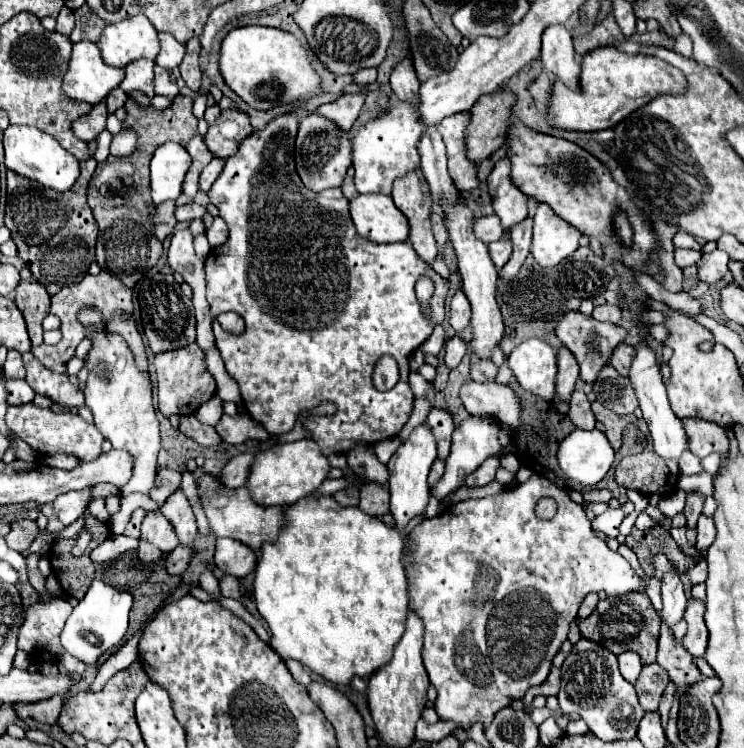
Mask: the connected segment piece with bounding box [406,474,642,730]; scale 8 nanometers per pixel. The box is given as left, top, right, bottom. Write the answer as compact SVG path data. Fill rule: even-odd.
M532 474L532 478L528 482L516 484L514 488L508 488L508 490L496 494L496 496L486 496L486 498L480 498L480 500L458 502L458 504L450 506L444 514L428 518L428 520L422 520L420 524L416 524L410 530L408 536L410 536L410 542L414 544L412 546L414 552L410 554L410 564L406 566L406 576L408 576L408 584L410 584L410 590L408 590L410 592L410 606L412 606L412 610L418 614L418 618L424 624L422 658L424 658L424 668L426 668L426 672L430 676L430 682L438 690L436 712L438 712L438 716L444 722L448 722L448 720L456 722L456 726L462 728L462 730L468 730L474 724L482 724L484 728L490 726L490 722L492 722L492 718L494 718L494 714L498 710L510 706L512 700L524 698L528 688L538 686L538 684L542 684L546 680L546 676L548 676L548 672L552 668L552 658L560 650L560 644L566 640L570 622L578 616L578 608L580 608L580 604L582 604L586 594L604 590L608 596L622 596L628 590L642 590L640 578L634 574L630 564L618 552L612 552L606 546L606 542L592 532L592 526L590 526L590 520L586 518L584 508L580 504L576 504L568 496L568 492L564 488L558 488L554 482L550 482L550 480L546 480L544 476L538 476L538 474ZM542 496L552 496L552 498L560 500L558 502L558 514L552 520L540 520L534 514L534 506L536 506L536 502ZM502 602L504 602L504 614L494 614L496 606L502 604Z

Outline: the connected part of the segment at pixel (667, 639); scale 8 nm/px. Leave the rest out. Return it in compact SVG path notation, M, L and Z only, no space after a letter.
M664 622L658 638L658 664L668 672L670 680L678 688L688 688L702 680L702 672L694 664L692 656L686 654L684 646L674 638L672 630Z

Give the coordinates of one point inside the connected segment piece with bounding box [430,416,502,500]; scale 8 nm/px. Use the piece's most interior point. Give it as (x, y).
(476, 438)

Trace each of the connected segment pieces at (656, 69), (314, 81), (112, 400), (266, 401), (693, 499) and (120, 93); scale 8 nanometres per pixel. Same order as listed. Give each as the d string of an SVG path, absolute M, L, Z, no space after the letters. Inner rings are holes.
M600 46L588 52L582 58L582 74L580 74L580 92L574 92L562 86L558 80L552 88L550 108L546 110L546 118L550 124L558 128L578 130L578 132L596 132L614 128L634 110L646 106L660 94L684 94L686 92L686 76L682 70L672 64L646 56L646 54L628 54L620 52L614 46Z
M242 26L230 30L222 44L220 44L220 60L218 60L220 74L228 88L236 92L248 106L256 110L270 110L270 108L280 108L280 106L290 106L296 104L300 98L310 98L320 92L320 78L314 72L314 68L308 62L308 56L304 52L304 46L290 34L278 28L268 28L268 26Z
M90 306L82 308L78 312L78 322L84 326L86 336L92 340L92 346L84 358L84 366L88 368L88 380L84 388L86 406L92 410L100 434L110 440L114 448L126 450L130 456L134 456L134 476L126 486L122 486L122 496L128 496L130 492L148 494L154 486L156 458L160 452L160 428L156 410L152 406L150 374L136 366L134 354L126 340L106 330L100 310Z
M296 114L276 116L264 130L254 130L254 134L244 138L238 152L226 160L222 174L210 188L208 198L226 220L230 238L224 246L212 248L206 258L208 302L214 316L236 312L246 322L242 334L230 334L214 322L214 334L216 348L228 374L240 386L248 414L260 422L268 434L278 436L294 428L302 408L316 408L324 400L334 402L336 414L322 418L312 416L304 426L312 432L310 440L320 446L324 456L332 452L346 454L356 444L372 446L380 440L394 438L406 426L414 408L414 394L408 386L408 356L420 348L434 326L442 324L448 280L436 274L430 264L422 262L410 242L376 244L358 236L348 212L348 200L340 188L326 188L322 192L308 190L294 166L296 130ZM422 274L430 276L436 284L430 300L430 320L424 316L414 294L414 284ZM384 354L396 358L400 380L392 390L378 392L372 384L372 370Z
M688 494L688 500L686 500L686 508L684 508L684 514L688 518L688 528L696 528L696 522L698 522L698 516L702 514L702 506L704 506L704 496L702 494Z
M114 88L114 90L106 96L108 110L110 110L110 112L114 112L116 108L122 108L122 106L124 106L124 102L126 102L126 98L128 98L128 94L126 94L122 88Z

